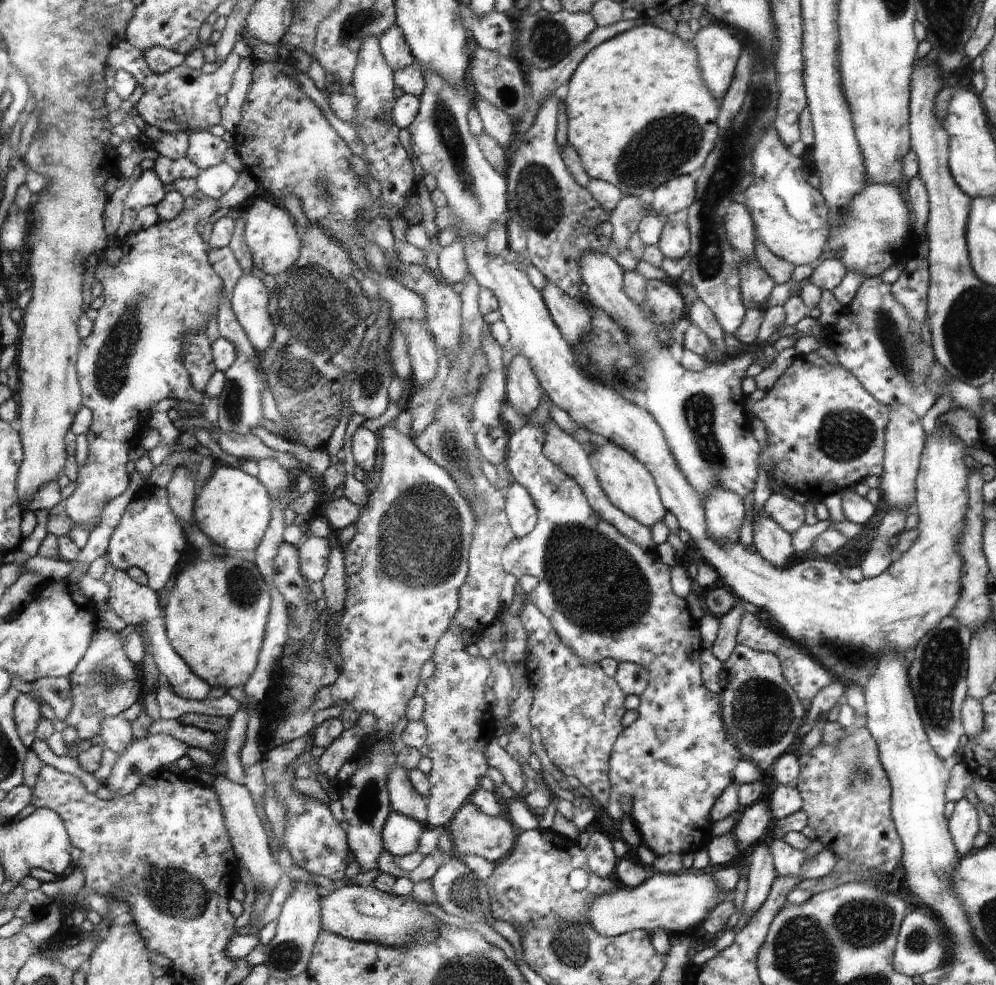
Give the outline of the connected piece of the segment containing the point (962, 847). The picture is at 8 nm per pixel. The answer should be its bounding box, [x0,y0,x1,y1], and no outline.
[947,797,980,857]

